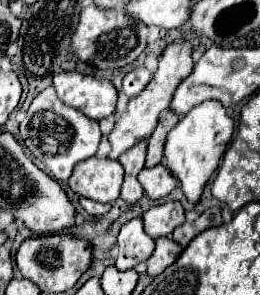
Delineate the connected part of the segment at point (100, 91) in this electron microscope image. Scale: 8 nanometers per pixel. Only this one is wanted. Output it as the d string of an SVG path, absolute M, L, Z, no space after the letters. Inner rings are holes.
M62 72L54 76L54 88L64 104L78 108L92 120L102 120L116 110L118 92L108 80L80 72Z

